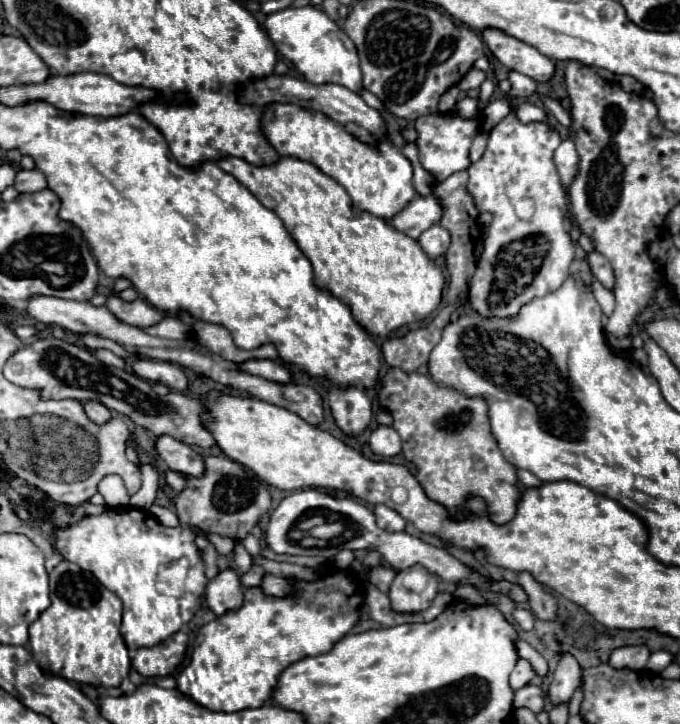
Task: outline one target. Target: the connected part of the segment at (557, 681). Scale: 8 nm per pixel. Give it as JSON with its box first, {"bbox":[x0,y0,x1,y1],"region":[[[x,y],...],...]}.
{"bbox":[549,652,581,704],"region":[[[561,652],[557,670],[553,672],[553,680],[549,686],[549,700],[553,704],[569,702],[575,688],[579,686],[579,678],[581,678],[581,668],[575,656],[569,652]]]}

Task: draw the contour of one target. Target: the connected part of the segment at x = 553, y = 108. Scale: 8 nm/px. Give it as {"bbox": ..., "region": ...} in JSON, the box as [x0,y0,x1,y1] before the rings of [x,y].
{"bbox":[543,98,571,128],"region":[[[543,98],[543,102],[545,102],[545,106],[549,108],[549,112],[565,126],[565,128],[569,128],[571,126],[571,118],[569,118],[569,114],[563,110],[563,106],[557,102],[557,100],[553,100],[553,98]]]}

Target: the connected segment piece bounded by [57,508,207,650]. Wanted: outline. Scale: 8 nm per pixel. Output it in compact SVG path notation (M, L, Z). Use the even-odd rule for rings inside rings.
M107 508L99 516L85 516L81 522L59 530L57 532L57 550L59 554L69 560L79 564L83 570L91 572L107 590L111 590L115 596L121 598L123 603L123 614L121 621L121 634L129 650L137 650L143 646L157 646L161 640L167 640L173 632L181 630L183 624L187 624L197 608L201 606L203 592L205 592L205 570L201 562L201 554L195 546L195 530L177 526L177 528L167 528L159 524L147 510L137 510L137 508ZM187 558L189 560L189 578L183 584L183 592L179 596L167 596L157 590L157 570L161 566L169 568L177 560Z

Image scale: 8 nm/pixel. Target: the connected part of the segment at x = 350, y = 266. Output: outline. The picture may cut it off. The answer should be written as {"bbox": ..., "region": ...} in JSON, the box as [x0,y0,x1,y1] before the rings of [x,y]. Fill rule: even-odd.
{"bbox":[217,156,445,338],"region":[[[223,156],[217,160],[217,166],[235,176],[253,196],[257,196],[257,200],[265,208],[271,208],[283,220],[287,232],[293,236],[293,240],[313,266],[315,286],[347,304],[353,318],[369,334],[387,338],[393,330],[405,324],[425,320],[441,304],[445,278],[435,262],[421,250],[417,240],[397,232],[387,220],[355,208],[345,188],[331,176],[323,174],[315,164],[293,156],[279,156],[279,160],[273,164],[255,166],[243,158]]]}

